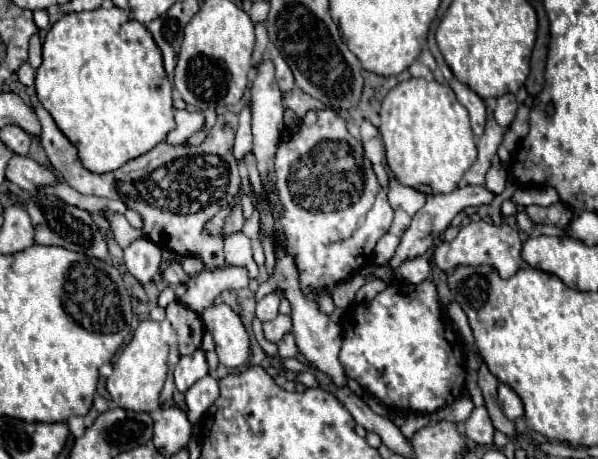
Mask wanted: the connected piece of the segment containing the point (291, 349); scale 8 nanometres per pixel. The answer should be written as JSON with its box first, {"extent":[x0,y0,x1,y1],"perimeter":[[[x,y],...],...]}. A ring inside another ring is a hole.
{"extent":[278,334,298,358],"perimeter":[[[286,334],[280,344],[278,344],[278,356],[280,358],[294,358],[298,354],[298,348],[296,348],[296,342],[294,342],[294,336],[292,334]]]}

